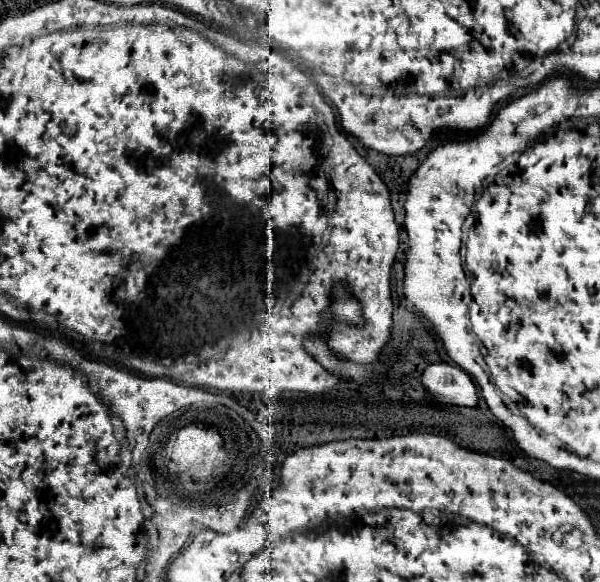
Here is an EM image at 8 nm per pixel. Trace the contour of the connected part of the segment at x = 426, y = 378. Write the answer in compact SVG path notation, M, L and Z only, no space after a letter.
M434 363L428 365L422 373L422 385L432 393L440 403L476 407L478 395L472 377L454 365Z

